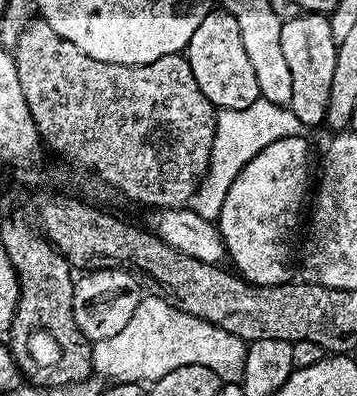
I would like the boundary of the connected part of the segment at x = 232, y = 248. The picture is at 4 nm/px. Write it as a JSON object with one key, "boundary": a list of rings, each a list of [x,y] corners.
{"boundary":[[[300,135],[297,137],[286,137],[285,139],[277,139],[277,143],[269,143],[269,147],[265,147],[257,155],[253,155],[253,159],[249,159],[249,163],[245,163],[245,167],[240,171],[235,179],[233,185],[229,187],[229,193],[225,195],[225,201],[221,203],[221,211],[219,212],[219,219],[217,228],[220,236],[223,237],[223,247],[225,250],[226,260],[233,266],[234,272],[238,273],[243,280],[248,281],[251,285],[286,285],[288,281],[292,280],[293,273],[291,273],[291,229],[295,229],[299,225],[299,220],[304,220],[305,209],[303,213],[303,204],[308,204],[309,189],[307,193],[307,184],[312,184],[313,173],[311,177],[311,145],[306,141],[306,136]]]}

